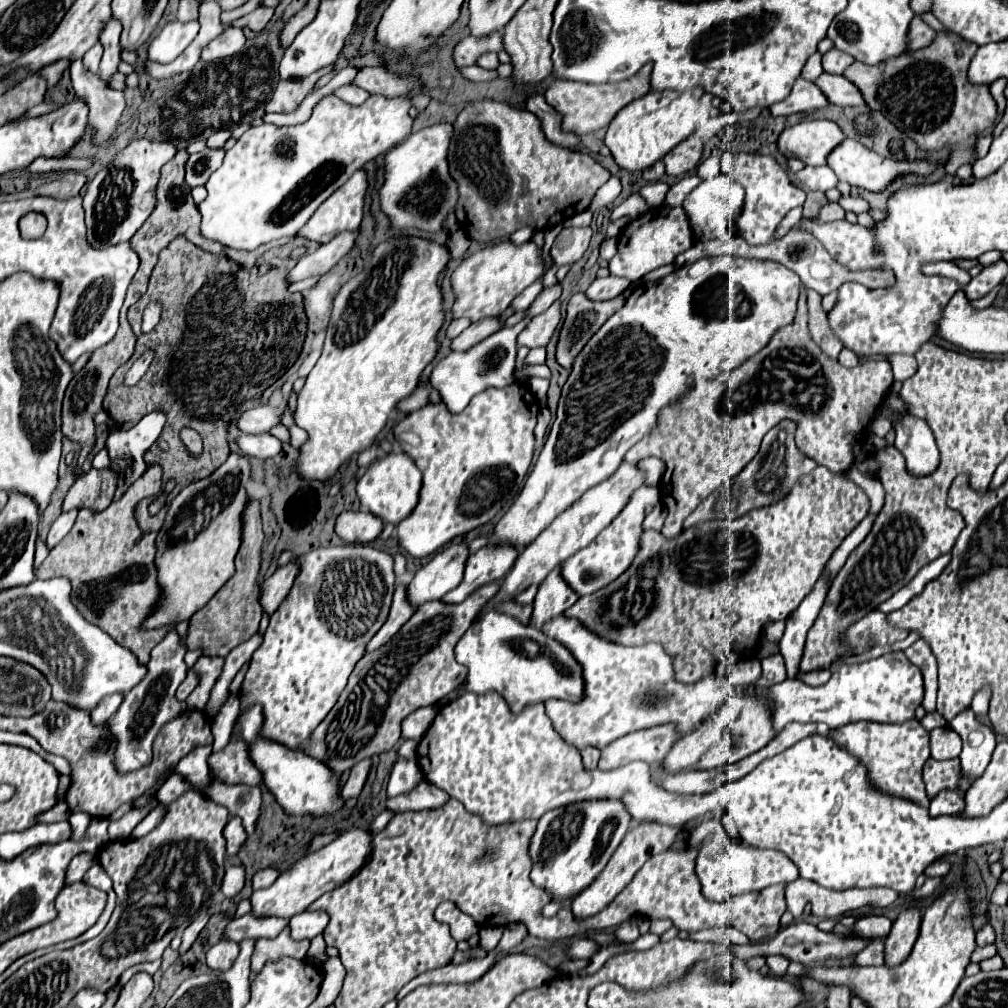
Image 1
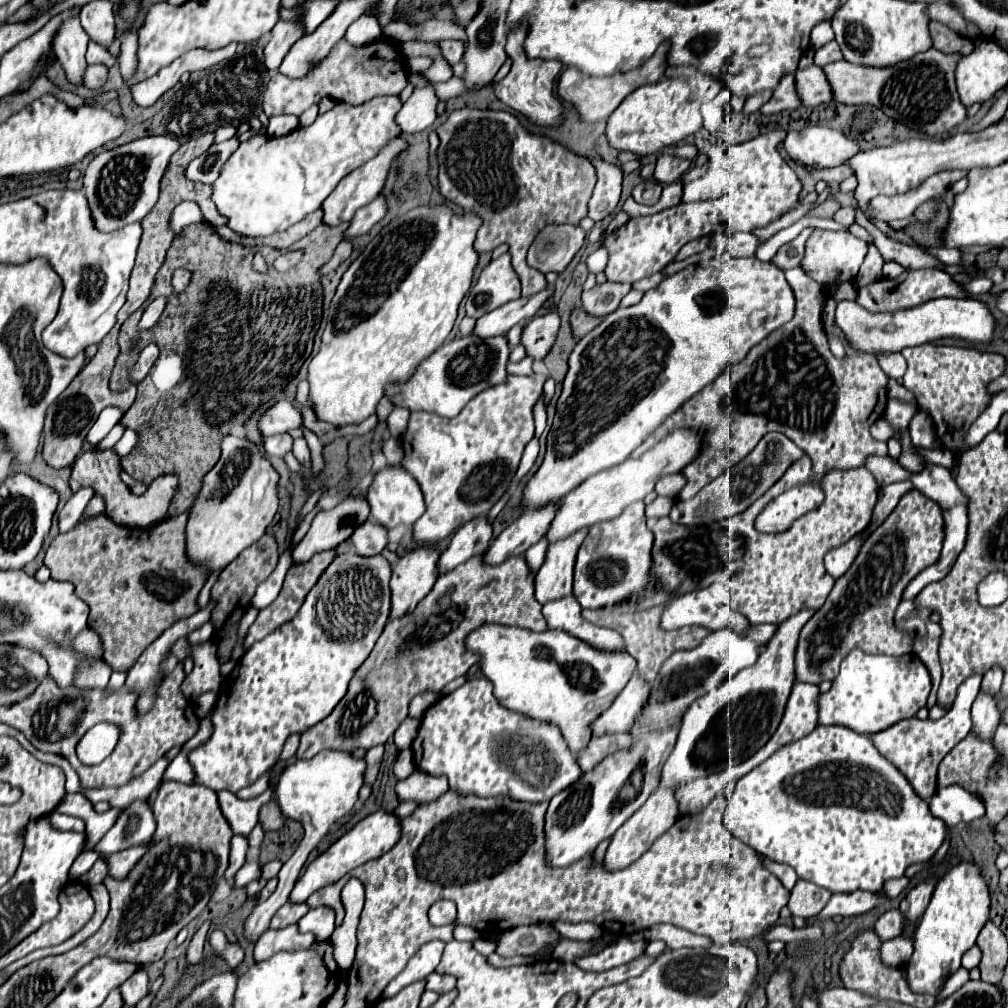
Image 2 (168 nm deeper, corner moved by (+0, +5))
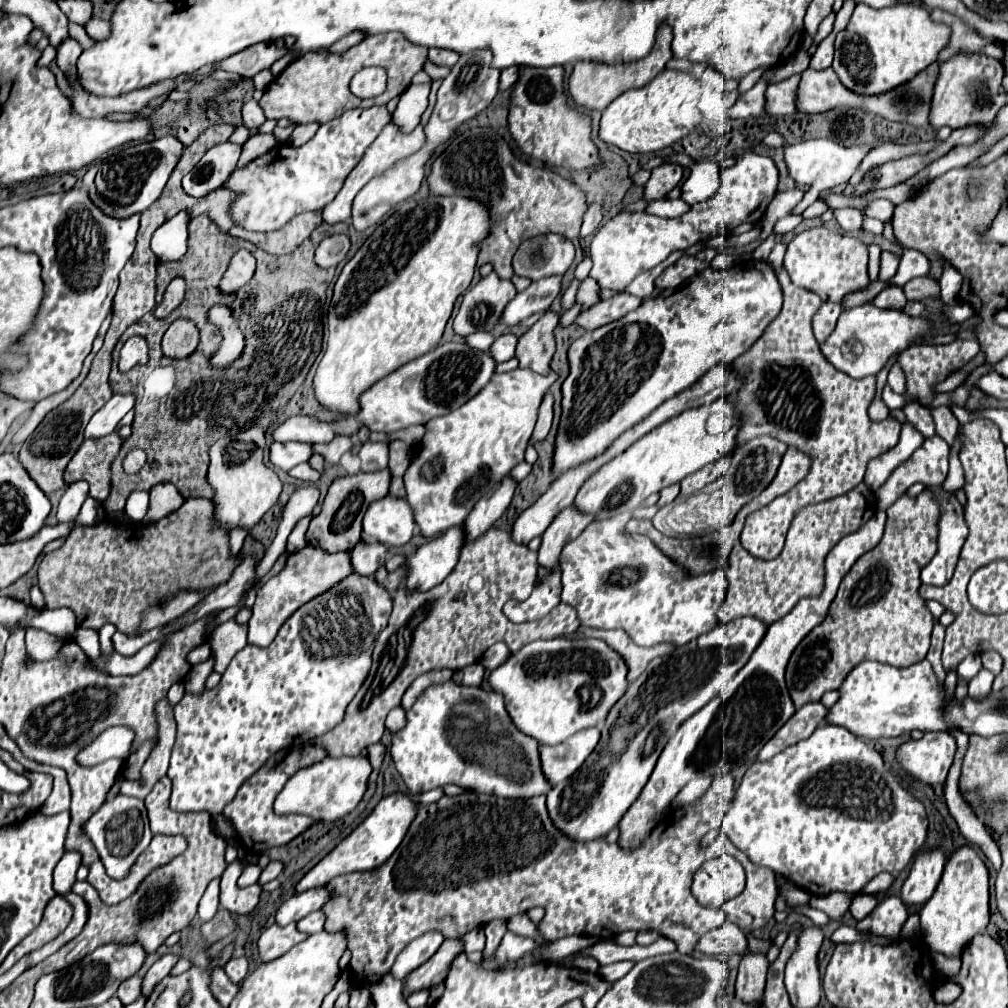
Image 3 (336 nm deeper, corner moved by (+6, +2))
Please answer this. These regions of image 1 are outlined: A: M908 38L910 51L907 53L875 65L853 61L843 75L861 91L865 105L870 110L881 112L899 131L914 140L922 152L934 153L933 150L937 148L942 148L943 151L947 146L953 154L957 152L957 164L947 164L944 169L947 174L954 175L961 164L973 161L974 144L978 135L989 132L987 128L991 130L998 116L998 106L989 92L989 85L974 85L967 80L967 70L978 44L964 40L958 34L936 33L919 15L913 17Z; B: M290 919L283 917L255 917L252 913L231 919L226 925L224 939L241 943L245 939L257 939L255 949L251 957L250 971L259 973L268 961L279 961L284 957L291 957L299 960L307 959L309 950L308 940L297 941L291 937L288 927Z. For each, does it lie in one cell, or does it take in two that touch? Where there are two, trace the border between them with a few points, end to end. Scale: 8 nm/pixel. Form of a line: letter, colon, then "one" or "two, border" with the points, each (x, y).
A: two, border (936, 33), (928, 46), (910, 51)
B: two, border (287, 927), (275, 936), (264, 936), (257, 939)

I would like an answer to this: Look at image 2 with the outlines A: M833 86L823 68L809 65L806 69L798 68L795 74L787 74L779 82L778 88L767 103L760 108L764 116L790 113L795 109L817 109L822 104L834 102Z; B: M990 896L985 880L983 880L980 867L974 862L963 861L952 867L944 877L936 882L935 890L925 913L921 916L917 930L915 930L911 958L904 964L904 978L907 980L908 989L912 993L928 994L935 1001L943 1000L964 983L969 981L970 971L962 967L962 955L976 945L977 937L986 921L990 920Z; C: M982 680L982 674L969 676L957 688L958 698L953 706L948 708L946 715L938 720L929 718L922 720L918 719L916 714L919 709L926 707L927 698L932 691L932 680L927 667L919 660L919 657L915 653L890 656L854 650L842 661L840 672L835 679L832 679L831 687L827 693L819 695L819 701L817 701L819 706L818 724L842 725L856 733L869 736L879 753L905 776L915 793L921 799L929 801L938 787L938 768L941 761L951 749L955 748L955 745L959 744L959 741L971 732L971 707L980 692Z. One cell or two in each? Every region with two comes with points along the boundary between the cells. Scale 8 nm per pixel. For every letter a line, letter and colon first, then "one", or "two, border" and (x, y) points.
A: two, border (794, 74), (797, 91), (804, 107)
B: two, border (961, 967), (946, 979), (941, 992), (934, 998)
C: two, border (915, 717), (901, 718), (885, 728), (867, 735)

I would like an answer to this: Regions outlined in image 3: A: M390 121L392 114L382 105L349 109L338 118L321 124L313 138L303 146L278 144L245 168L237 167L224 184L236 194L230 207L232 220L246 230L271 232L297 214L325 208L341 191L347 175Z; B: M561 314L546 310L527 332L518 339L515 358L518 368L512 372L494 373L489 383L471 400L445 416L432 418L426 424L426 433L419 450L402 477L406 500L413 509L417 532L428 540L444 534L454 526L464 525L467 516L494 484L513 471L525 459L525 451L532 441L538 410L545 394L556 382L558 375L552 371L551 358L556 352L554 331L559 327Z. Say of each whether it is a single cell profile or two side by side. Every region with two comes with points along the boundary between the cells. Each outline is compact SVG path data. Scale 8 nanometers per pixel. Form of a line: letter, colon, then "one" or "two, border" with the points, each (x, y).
A: one
B: two, border (518, 368), (532, 370), (540, 375), (546, 375), (551, 372)

